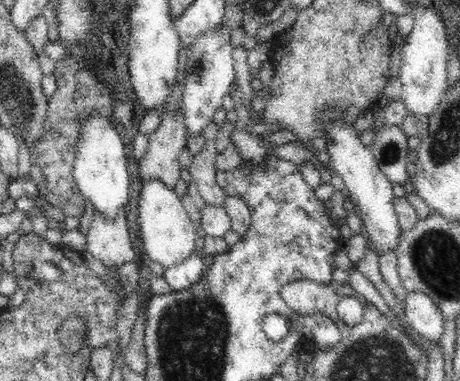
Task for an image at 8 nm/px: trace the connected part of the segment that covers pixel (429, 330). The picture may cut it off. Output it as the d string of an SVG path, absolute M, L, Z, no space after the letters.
M408 293L404 305L406 322L430 342L438 342L444 334L444 317L427 294Z

